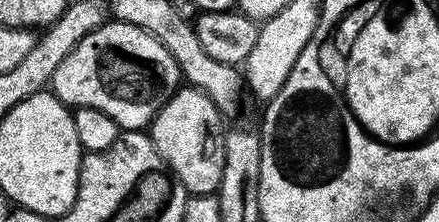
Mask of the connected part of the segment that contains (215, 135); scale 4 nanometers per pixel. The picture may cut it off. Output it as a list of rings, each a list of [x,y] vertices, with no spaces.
[[[179,88],[169,100],[160,108],[154,121],[148,127],[150,139],[156,144],[156,152],[168,164],[168,168],[184,184],[187,195],[199,194],[217,195],[220,180],[224,180],[224,152],[226,151],[227,127],[222,126],[224,115],[215,108],[212,100],[204,96],[204,92],[193,88]]]

